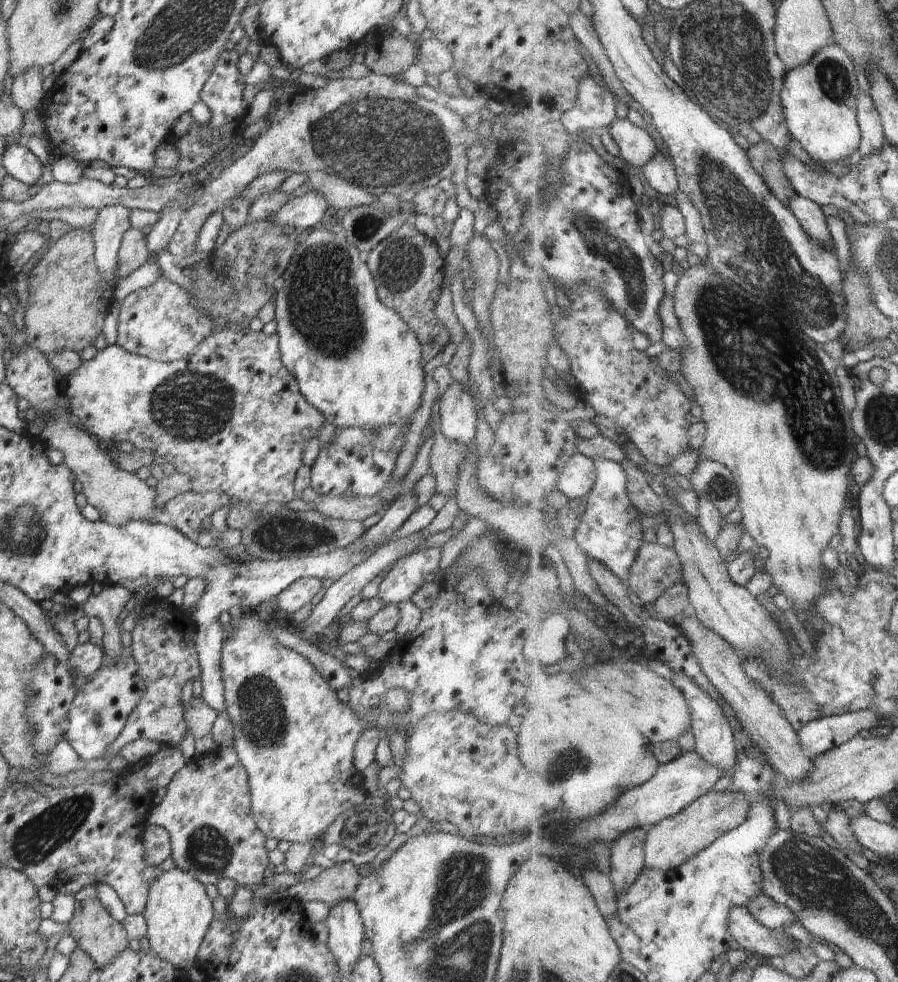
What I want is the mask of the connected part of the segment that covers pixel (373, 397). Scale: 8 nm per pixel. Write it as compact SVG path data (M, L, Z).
M309 230L301 234L295 246L294 256L288 263L284 274L282 274L283 286L278 289L274 298L275 319L278 325L276 336L278 336L278 346L280 356L284 366L292 376L296 378L298 390L304 398L319 410L325 420L330 424L340 428L364 428L364 430L374 430L382 428L388 424L398 424L402 420L412 419L413 414L422 406L422 396L424 396L424 370L420 360L422 360L422 346L411 328L400 318L400 315L392 309L384 306L377 295L376 284L374 284L372 273L368 270L368 265L360 259L359 250L350 244L346 238L338 238L336 232L328 230Z

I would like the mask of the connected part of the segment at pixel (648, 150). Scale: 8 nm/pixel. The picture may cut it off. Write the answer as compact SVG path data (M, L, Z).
M627 117L616 119L610 130L612 130L613 139L619 145L621 156L634 166L645 167L660 152L658 142L652 138L652 134L640 125L636 126Z

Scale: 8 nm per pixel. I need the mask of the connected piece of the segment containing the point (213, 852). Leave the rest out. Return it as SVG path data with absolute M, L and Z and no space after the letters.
M217 747L212 752L196 754L172 776L172 782L169 782L166 789L160 804L150 810L147 822L169 832L173 850L171 857L176 867L194 876L205 887L217 885L222 879L235 880L240 886L248 888L256 888L266 881L264 872L270 864L269 850L265 846L267 837L258 828L250 811L252 804L248 774L238 760L235 747Z

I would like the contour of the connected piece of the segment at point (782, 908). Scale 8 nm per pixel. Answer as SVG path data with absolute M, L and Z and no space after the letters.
M764 891L756 896L756 900L752 900L752 904L748 908L764 926L775 931L783 930L788 924L798 920L789 906L776 902Z

